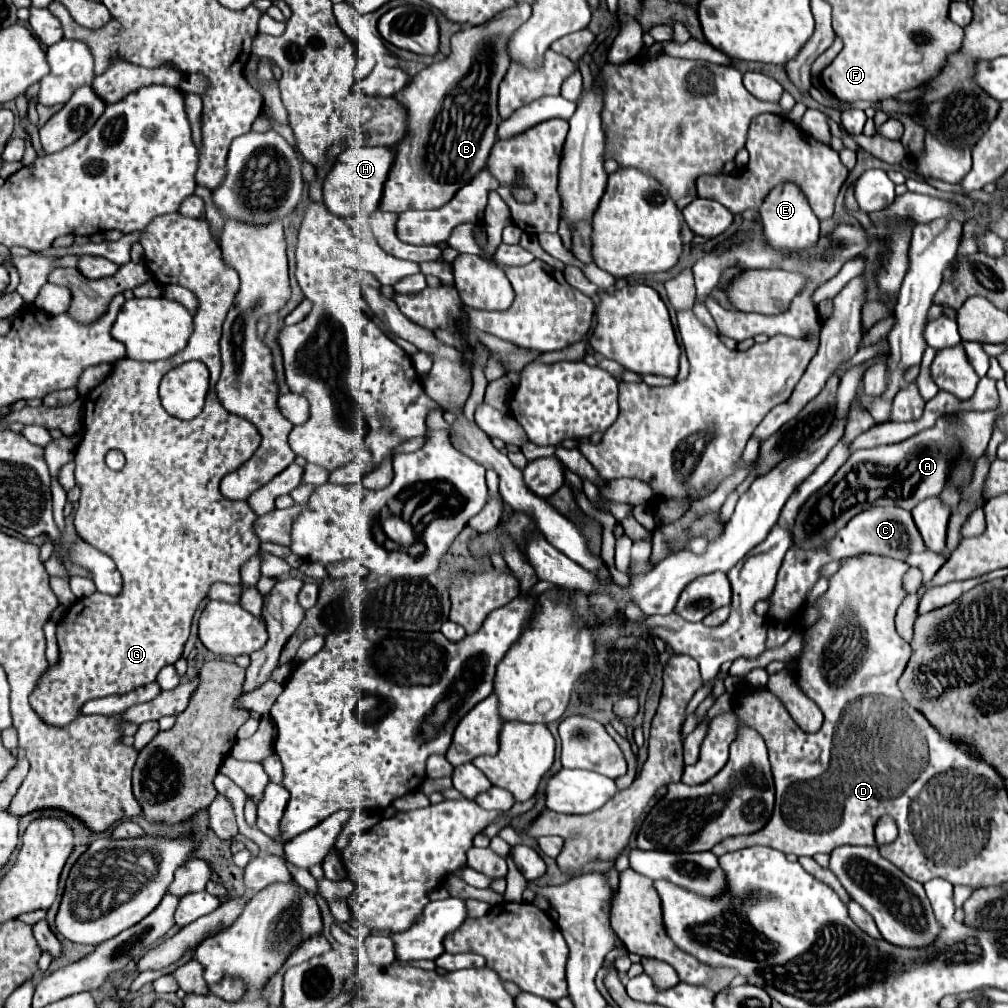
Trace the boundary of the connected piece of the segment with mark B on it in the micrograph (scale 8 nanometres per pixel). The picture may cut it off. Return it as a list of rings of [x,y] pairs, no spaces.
[[[519,2],[515,8],[503,10],[495,14],[487,24],[465,28],[451,38],[451,54],[423,68],[415,74],[407,86],[393,94],[393,98],[405,108],[407,112],[407,136],[393,146],[395,160],[385,182],[381,210],[401,214],[405,210],[431,210],[441,208],[449,202],[459,188],[471,182],[487,164],[489,152],[497,140],[497,126],[499,126],[499,112],[497,112],[497,88],[509,68],[507,56],[507,42],[511,34],[527,22],[531,16],[531,6]]]

